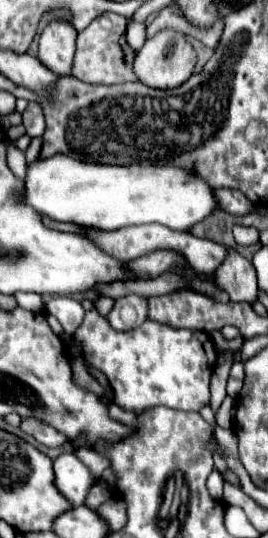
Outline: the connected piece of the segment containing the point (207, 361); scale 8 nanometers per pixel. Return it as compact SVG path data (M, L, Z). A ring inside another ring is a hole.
M93 307L85 313L83 323L75 331L73 339L81 345L81 355L91 367L107 375L107 381L113 389L113 403L121 409L131 409L133 413L143 413L143 409L167 405L181 411L201 411L209 405L209 379L213 375L219 351L209 333L197 329L171 329L169 325L159 325L159 321L145 321L133 331L117 331L109 325L107 317Z

